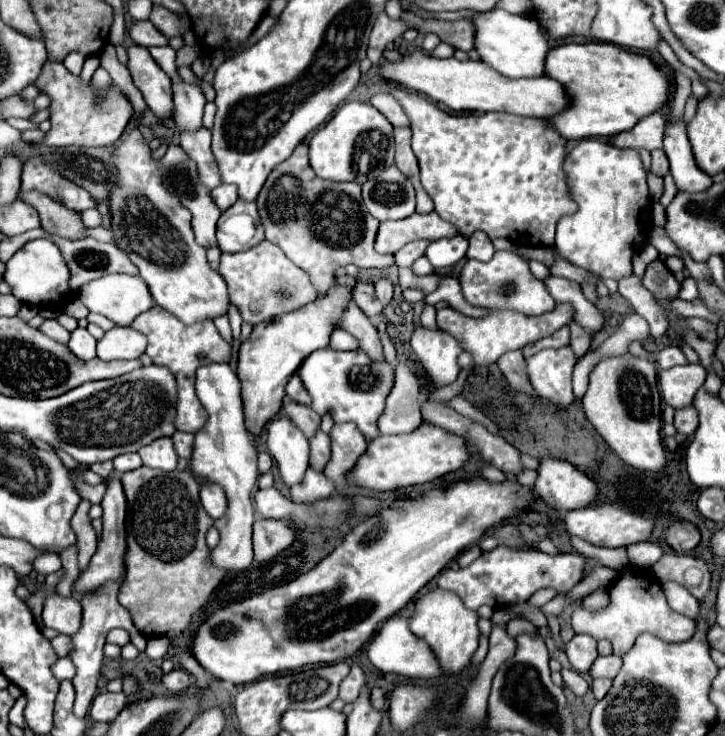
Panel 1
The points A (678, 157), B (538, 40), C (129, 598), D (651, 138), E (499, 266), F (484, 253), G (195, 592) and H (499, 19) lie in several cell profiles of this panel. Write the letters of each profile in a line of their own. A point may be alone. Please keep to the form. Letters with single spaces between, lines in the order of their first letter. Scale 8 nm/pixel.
A
B H
C G
D
E
F

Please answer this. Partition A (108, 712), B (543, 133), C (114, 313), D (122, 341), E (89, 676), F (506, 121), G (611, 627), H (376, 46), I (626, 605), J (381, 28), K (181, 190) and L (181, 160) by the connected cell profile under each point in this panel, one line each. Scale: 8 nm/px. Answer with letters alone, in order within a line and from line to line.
A
B F
C
D
E
G I
H J
K L

